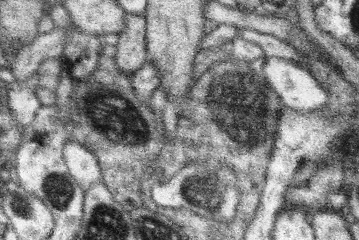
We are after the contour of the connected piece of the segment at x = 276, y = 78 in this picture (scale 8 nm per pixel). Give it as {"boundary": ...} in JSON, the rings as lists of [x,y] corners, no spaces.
{"boundary":[[[266,57],[261,71],[283,105],[302,113],[323,107],[329,94],[302,64],[277,57]]]}

